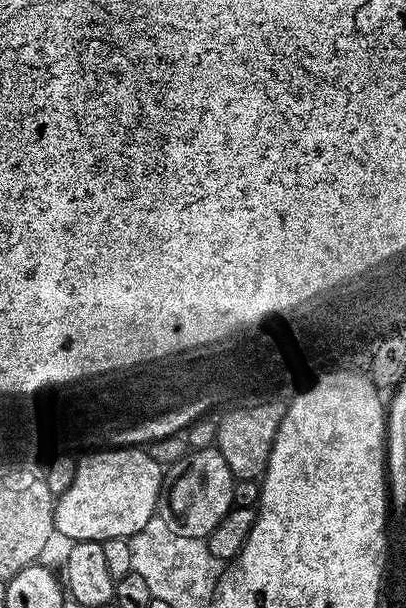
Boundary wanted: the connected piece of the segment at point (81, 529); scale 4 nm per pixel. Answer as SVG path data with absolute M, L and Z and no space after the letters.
M102 447L78 461L76 479L68 491L57 494L54 502L54 528L67 537L67 542L107 541L124 537L129 539L142 529L145 521L151 521L159 508L164 492L164 469L156 460L149 457L142 447Z

